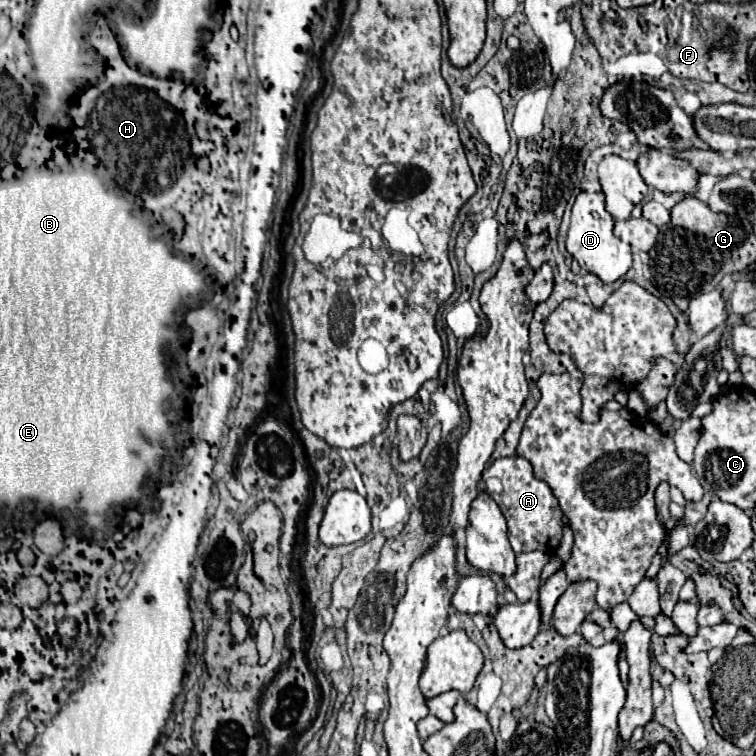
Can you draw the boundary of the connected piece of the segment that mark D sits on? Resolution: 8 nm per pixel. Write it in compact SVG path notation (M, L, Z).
M580 193L572 207L572 221L566 237L568 253L580 263L582 269L596 275L602 283L614 283L626 275L632 267L632 251L630 245L618 239L612 233L614 219L604 209L604 195L602 193Z

